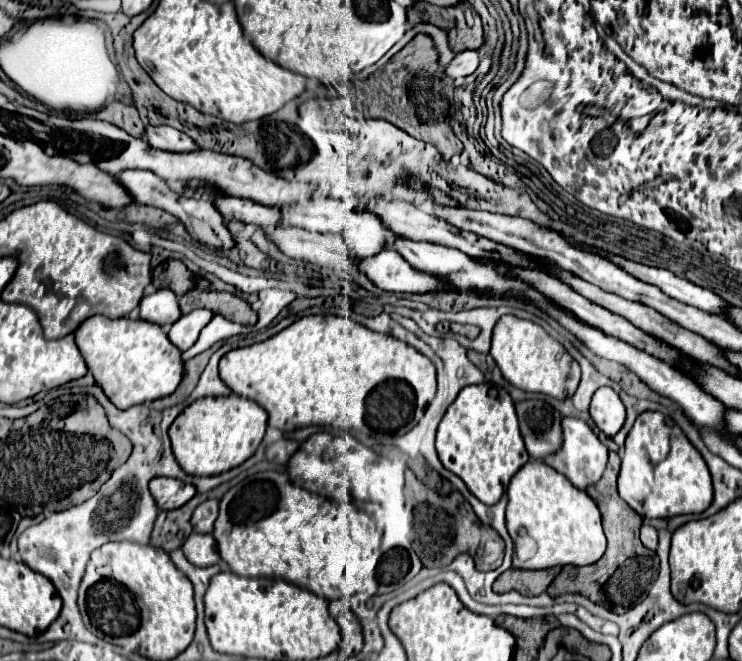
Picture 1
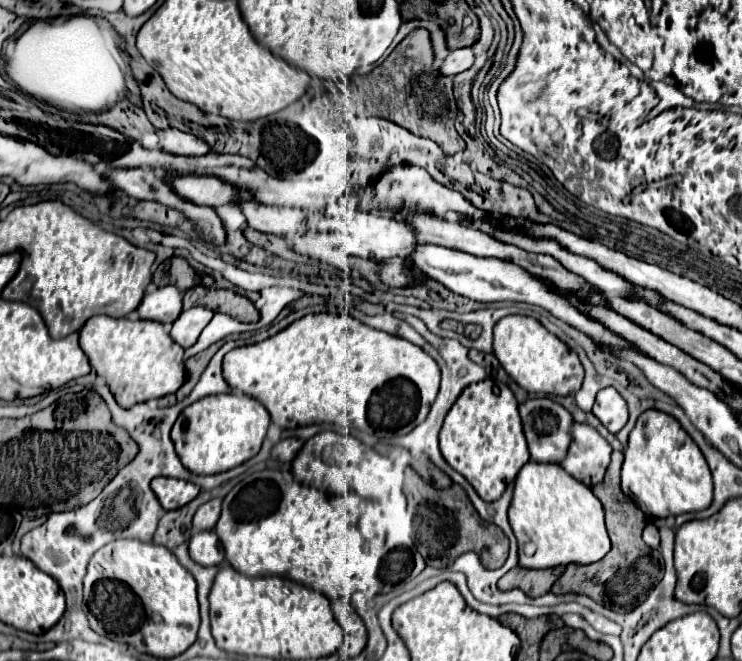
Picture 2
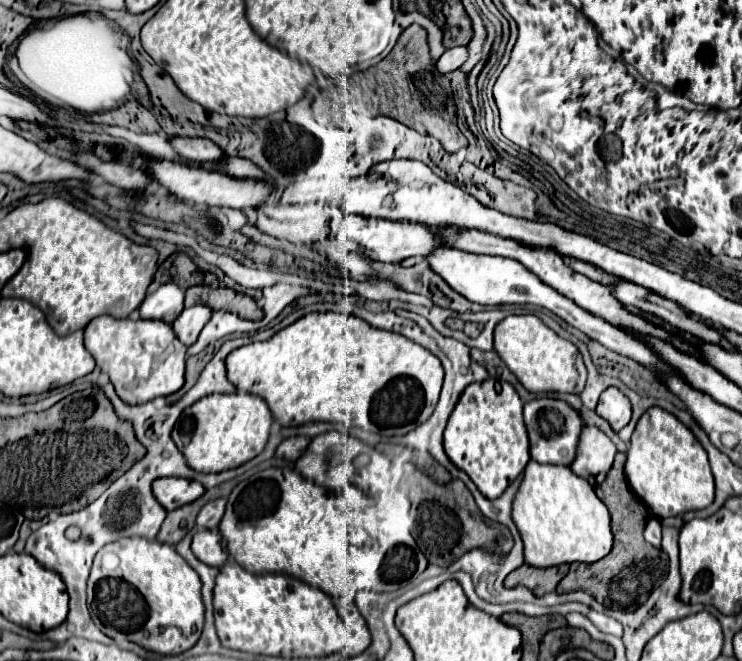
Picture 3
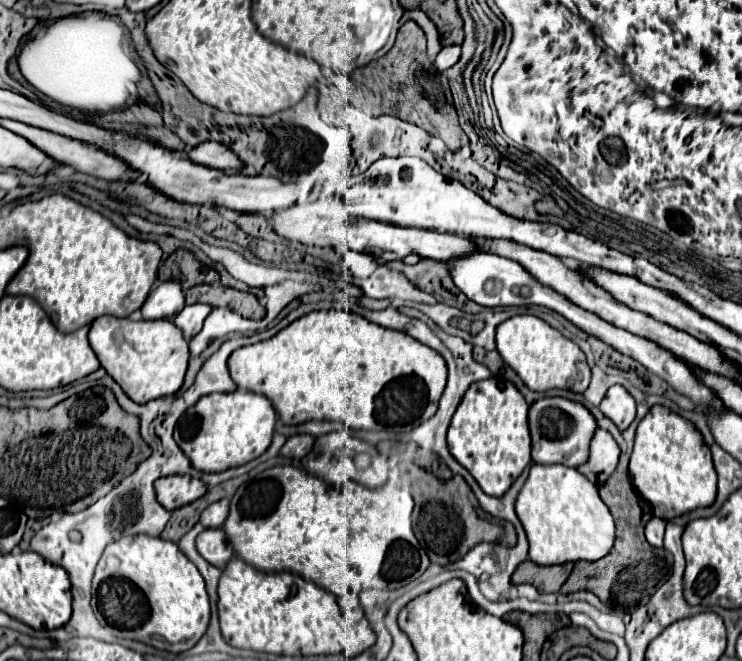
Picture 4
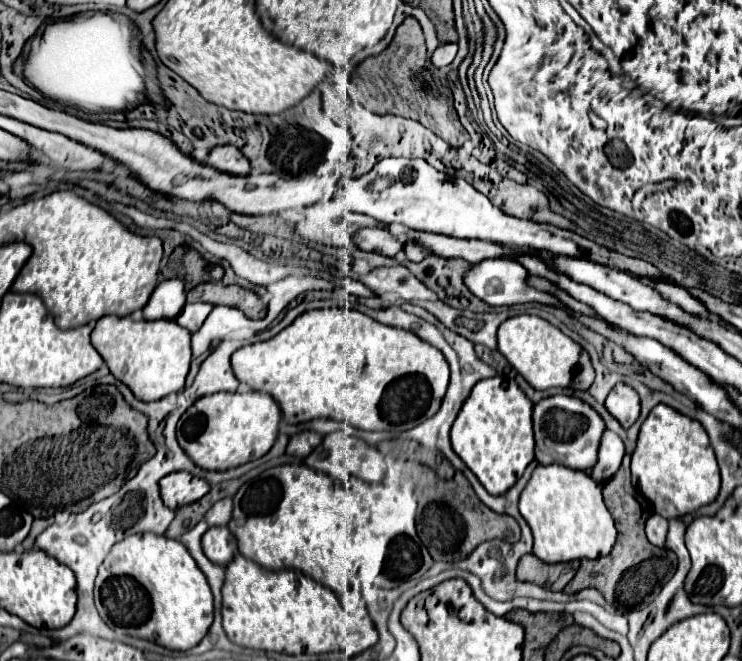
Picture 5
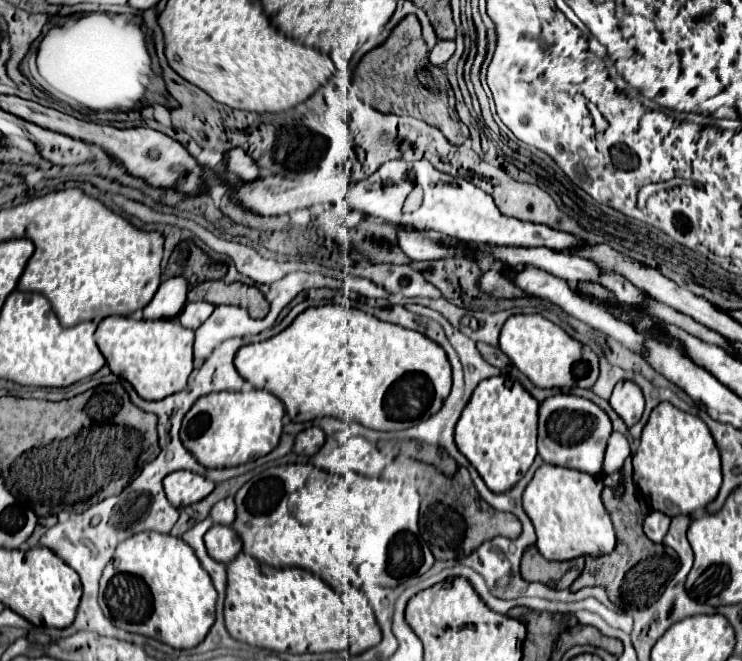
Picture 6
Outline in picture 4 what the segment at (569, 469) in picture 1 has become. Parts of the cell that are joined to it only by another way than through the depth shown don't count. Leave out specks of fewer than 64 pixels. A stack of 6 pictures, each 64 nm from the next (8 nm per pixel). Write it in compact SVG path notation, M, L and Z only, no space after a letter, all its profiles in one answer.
M598 428L592 444L590 444L590 458L586 464L578 466L578 470L596 486L602 486L604 480L608 480L608 476L616 470L620 458L620 446L618 442L612 438L612 434L608 430Z

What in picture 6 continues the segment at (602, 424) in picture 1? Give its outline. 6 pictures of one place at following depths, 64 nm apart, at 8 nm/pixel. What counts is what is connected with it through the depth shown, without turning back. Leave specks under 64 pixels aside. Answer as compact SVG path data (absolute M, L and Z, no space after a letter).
M620 380L614 386L614 392L610 396L610 406L618 412L618 416L630 426L634 426L644 412L644 394L640 386L632 380Z

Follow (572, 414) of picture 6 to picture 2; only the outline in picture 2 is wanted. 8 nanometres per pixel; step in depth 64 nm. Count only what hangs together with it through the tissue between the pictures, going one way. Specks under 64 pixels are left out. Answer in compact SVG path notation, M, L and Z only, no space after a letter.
M534 398L520 404L520 416L522 416L522 426L524 426L532 460L544 462L544 464L558 464L558 460L564 460L568 452L568 444L572 440L570 438L570 430L574 424L572 414L562 404L550 398Z

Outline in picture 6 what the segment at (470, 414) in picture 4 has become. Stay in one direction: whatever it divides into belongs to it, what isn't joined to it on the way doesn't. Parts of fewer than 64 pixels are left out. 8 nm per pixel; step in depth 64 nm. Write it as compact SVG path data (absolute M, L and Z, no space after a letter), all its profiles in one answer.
M504 374L482 380L466 404L454 440L492 492L506 492L532 466L538 440L538 408L540 402L518 380Z

